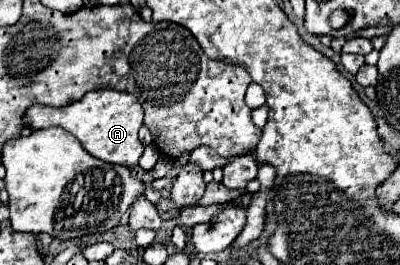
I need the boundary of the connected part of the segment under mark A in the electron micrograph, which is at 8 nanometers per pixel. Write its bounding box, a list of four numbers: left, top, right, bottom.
[24,89,144,167]

